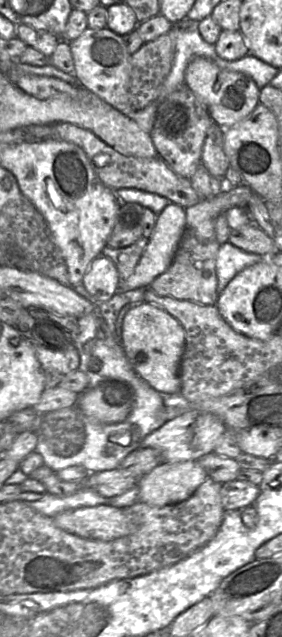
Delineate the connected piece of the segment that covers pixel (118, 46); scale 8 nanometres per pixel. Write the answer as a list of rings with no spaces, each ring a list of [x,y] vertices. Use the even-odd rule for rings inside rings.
[[[86,28],[76,39],[69,42],[74,63],[74,76],[78,84],[92,92],[126,117],[138,112],[132,108],[129,99],[130,55],[123,39],[108,28]]]

